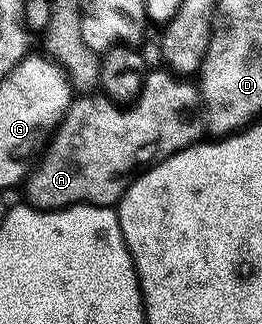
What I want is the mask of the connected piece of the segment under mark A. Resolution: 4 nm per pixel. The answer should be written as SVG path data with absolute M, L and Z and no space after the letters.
M162 71L163 73L148 72L145 77L143 86L143 94L138 97L130 107L116 105L114 101L110 101L108 97L102 95L79 95L71 102L71 110L65 115L65 119L59 124L59 128L55 130L45 152L42 154L41 160L32 169L30 177L25 182L25 190L27 189L26 204L32 209L69 209L72 205L101 205L104 207L118 206L123 196L127 193L127 188L131 182L139 176L140 173L146 173L153 165L159 165L162 161L167 161L171 157L176 157L181 151L185 151L191 145L196 144L200 140L199 136L204 136L205 121L201 116L201 89L198 84L192 83L190 80L175 76L170 71Z

